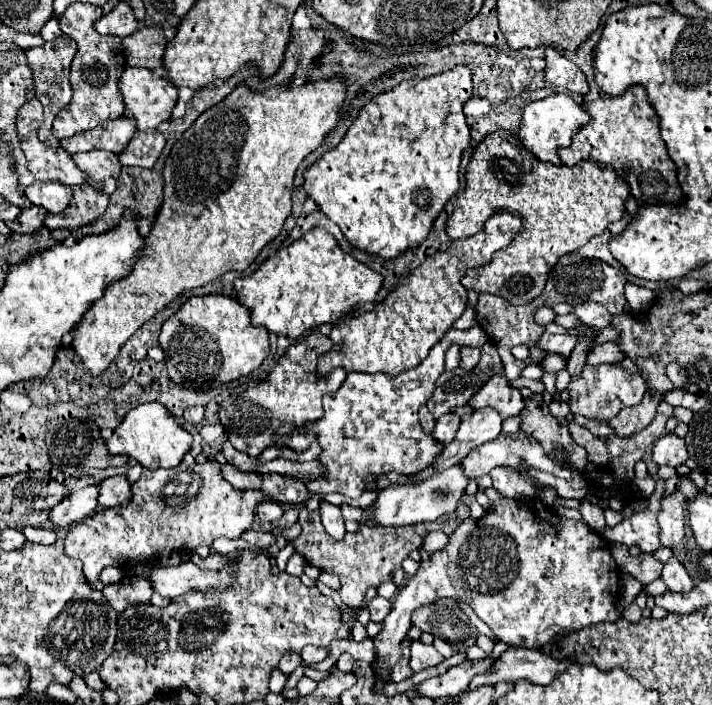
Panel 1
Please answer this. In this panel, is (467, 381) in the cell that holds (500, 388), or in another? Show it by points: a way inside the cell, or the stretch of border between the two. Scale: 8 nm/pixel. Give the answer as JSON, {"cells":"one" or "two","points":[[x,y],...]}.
{"cells":"two","points":[[469,403],[469,400],[471,400],[471,398],[475,396],[475,394],[479,392],[479,390],[491,379],[491,376],[504,375]]}

